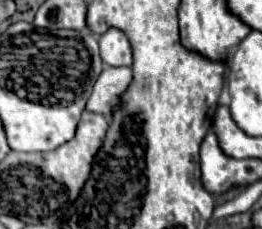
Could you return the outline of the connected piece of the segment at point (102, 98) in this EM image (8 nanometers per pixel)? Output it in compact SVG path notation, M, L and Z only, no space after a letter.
M105 66L101 76L95 82L93 94L87 102L87 110L95 112L95 114L111 116L115 112L115 106L119 104L119 100L127 92L131 78L133 78L131 68L127 68L127 66L123 66L123 68Z

